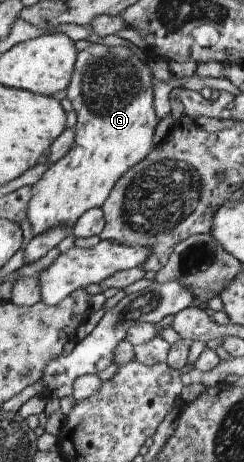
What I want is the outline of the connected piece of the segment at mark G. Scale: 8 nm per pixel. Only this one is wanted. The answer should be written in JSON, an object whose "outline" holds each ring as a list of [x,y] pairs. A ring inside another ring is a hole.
{"outline":[[[112,39],[112,44],[92,43],[76,55],[74,72],[67,88],[67,96],[77,116],[74,125],[75,137],[69,151],[49,166],[32,185],[32,196],[28,203],[27,219],[34,235],[46,232],[55,226],[69,226],[88,209],[100,208],[106,202],[117,180],[128,169],[143,161],[153,147],[155,127],[160,121],[153,106],[153,75],[149,64],[137,55],[137,48],[129,42]]]}

